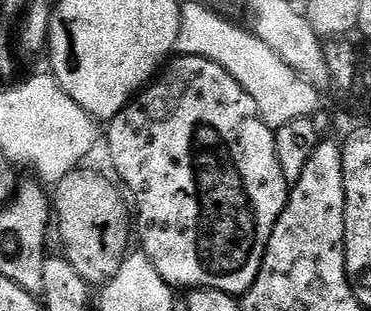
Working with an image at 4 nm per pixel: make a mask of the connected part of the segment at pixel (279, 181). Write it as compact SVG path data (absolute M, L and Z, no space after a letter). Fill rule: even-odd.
M174 56L160 70L159 76L148 87L141 90L129 104L108 122L109 134L104 134L103 145L109 148L109 161L113 169L125 180L124 188L130 194L137 193L137 209L135 205L135 233L141 236L140 248L155 263L155 271L163 275L168 285L178 290L214 289L227 291L234 295L243 295L255 283L259 275L259 267L263 263L263 255L267 251L267 243L271 239L271 231L275 231L275 223L279 215L283 215L285 204L289 202L291 183L283 175L283 167L279 167L279 155L275 151L276 132L261 120L255 99L243 91L243 87L228 71L219 67L219 63L211 63L206 57Z

